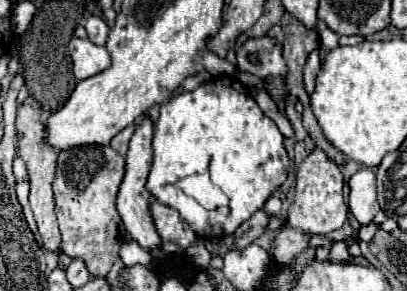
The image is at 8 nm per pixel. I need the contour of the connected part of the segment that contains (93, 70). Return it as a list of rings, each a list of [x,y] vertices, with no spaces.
[[[71,38],[69,50],[71,50],[71,60],[73,60],[73,74],[77,80],[91,78],[111,66],[109,52],[103,46],[93,44],[91,40]]]

